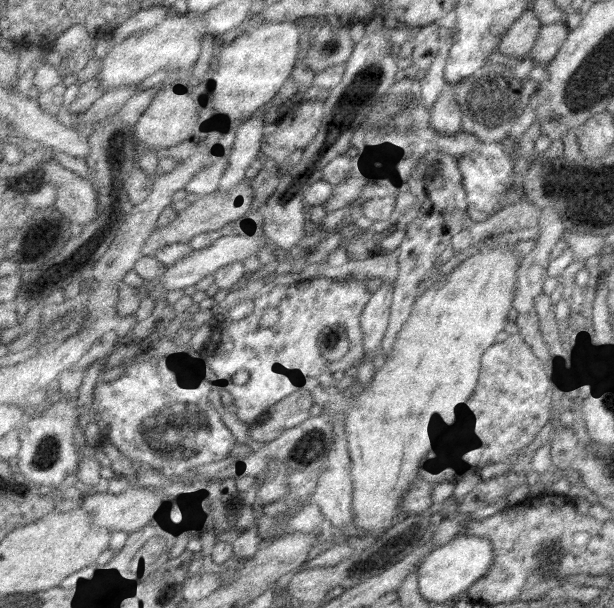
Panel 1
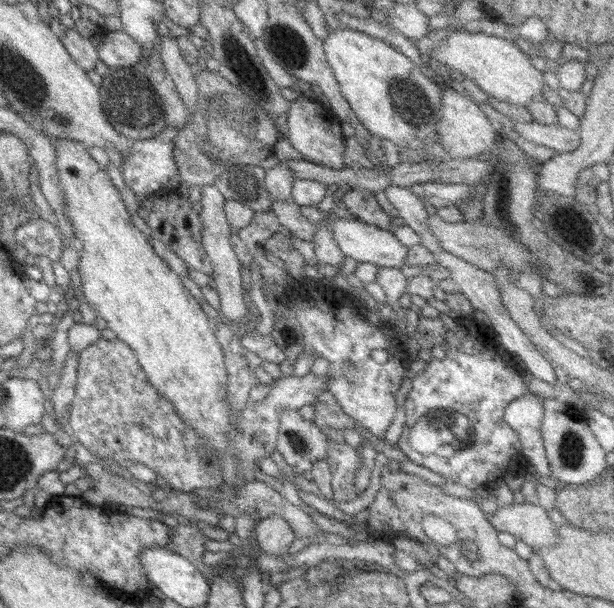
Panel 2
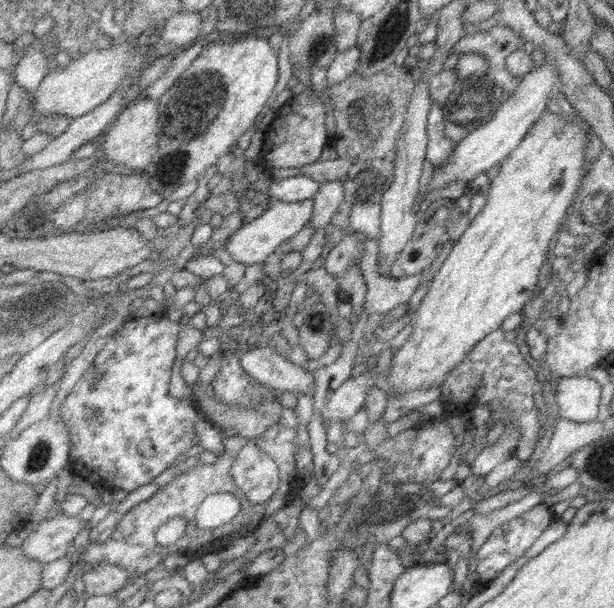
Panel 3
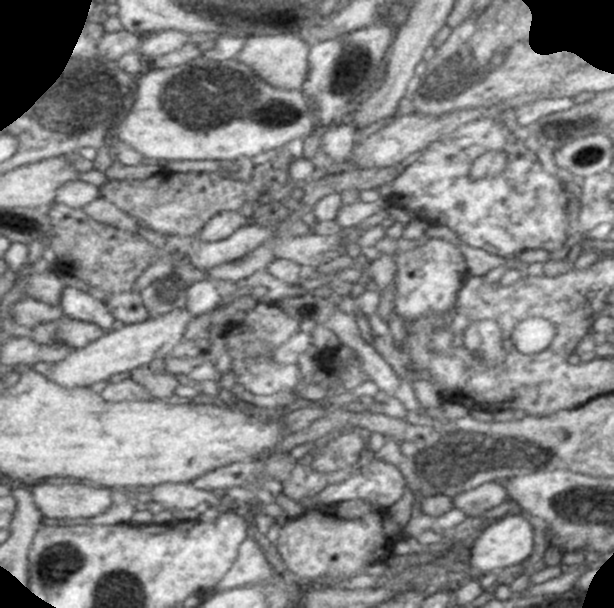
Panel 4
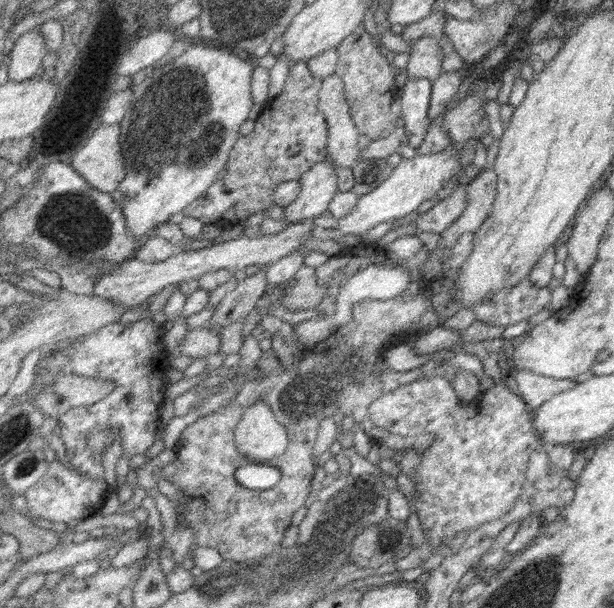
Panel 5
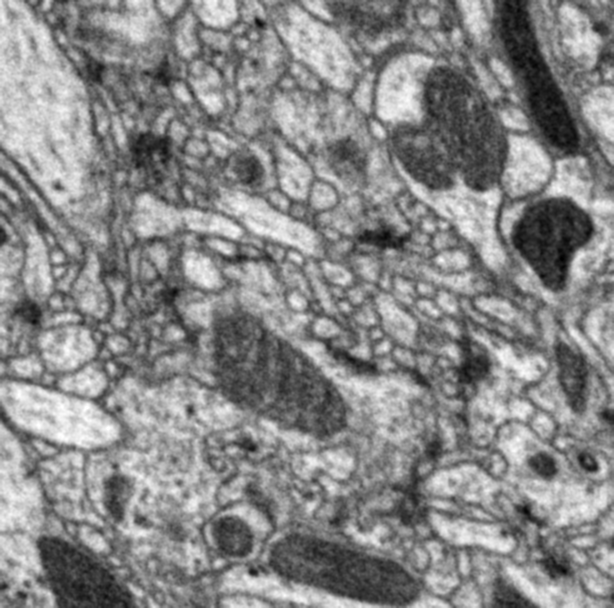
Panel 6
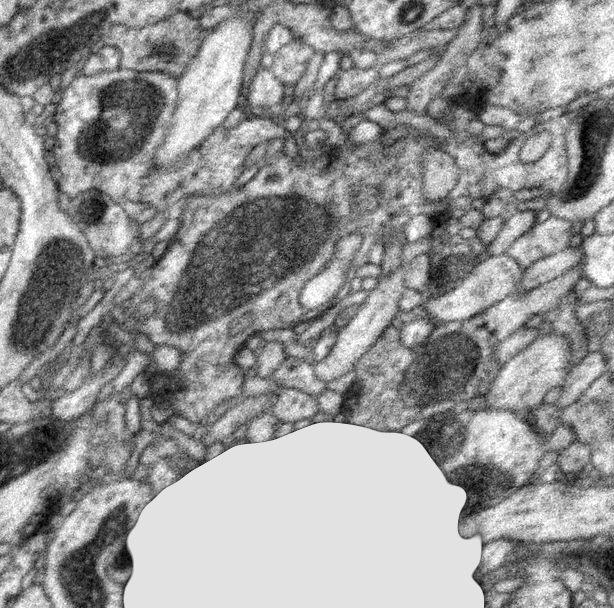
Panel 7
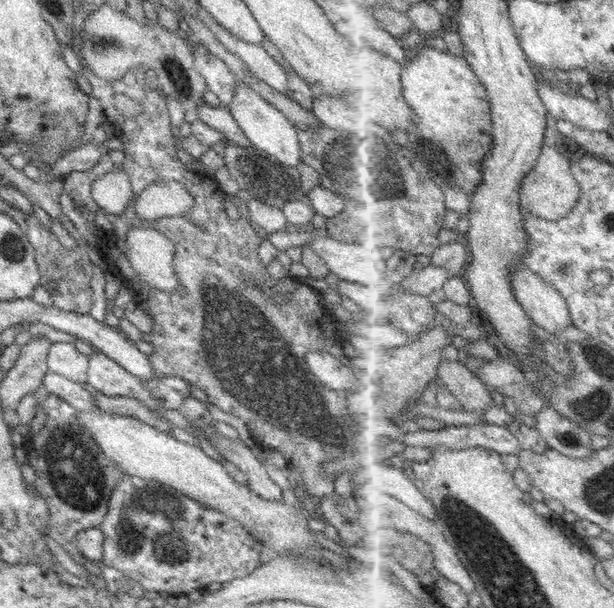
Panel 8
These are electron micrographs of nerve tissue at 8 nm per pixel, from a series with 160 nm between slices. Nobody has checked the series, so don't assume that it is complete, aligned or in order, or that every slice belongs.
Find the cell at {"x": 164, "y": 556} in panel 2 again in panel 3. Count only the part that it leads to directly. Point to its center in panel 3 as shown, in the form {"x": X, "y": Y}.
{"x": 419, "y": 588}

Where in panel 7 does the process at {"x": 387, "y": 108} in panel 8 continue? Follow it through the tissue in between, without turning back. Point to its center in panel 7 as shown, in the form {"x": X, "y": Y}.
{"x": 520, "y": 386}

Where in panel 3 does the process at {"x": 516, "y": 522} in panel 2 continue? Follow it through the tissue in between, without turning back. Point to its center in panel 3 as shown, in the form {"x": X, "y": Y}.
{"x": 49, "y": 543}

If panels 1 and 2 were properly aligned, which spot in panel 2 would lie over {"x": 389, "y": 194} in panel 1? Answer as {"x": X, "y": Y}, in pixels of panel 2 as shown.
{"x": 224, "y": 194}

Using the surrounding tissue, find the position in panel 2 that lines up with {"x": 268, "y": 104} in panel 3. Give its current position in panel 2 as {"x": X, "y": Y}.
{"x": 345, "y": 104}

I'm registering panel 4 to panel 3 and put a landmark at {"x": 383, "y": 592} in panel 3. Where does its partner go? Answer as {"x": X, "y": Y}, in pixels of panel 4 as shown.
{"x": 511, "y": 521}

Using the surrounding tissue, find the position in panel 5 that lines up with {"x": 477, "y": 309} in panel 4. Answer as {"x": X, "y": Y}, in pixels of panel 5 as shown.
{"x": 220, "y": 451}

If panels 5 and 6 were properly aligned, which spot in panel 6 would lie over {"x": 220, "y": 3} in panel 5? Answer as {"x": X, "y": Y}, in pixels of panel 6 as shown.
{"x": 393, "y": 3}

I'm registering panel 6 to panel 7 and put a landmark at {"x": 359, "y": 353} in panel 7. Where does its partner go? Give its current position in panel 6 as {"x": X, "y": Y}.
{"x": 349, "y": 246}

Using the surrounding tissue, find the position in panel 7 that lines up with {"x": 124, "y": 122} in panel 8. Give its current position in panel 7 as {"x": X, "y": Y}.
{"x": 518, "y": 145}

